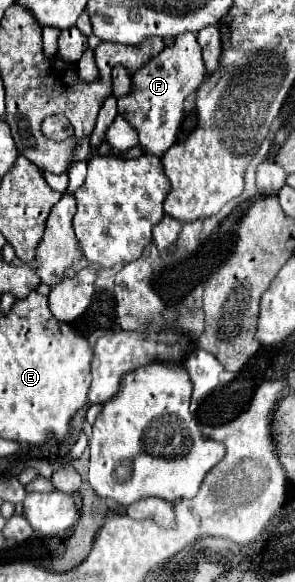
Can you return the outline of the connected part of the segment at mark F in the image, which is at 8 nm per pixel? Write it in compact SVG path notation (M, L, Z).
M195 34L177 36L171 46L165 46L163 52L151 58L141 70L137 70L137 74L133 74L133 94L119 98L117 106L119 106L119 114L139 132L139 144L143 146L143 152L163 156L163 152L169 150L169 146L175 142L175 136L183 118L183 100L197 90L203 78L205 78L205 66L203 66L203 58L201 58L201 50L199 50L199 42Z

